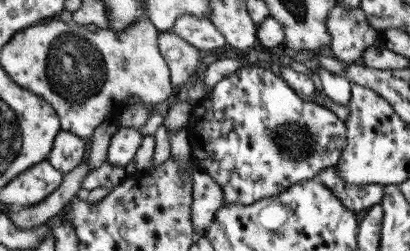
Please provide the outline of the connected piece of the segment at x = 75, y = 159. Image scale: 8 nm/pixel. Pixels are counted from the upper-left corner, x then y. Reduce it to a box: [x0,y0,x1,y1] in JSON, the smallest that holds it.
[47,130,87,174]

